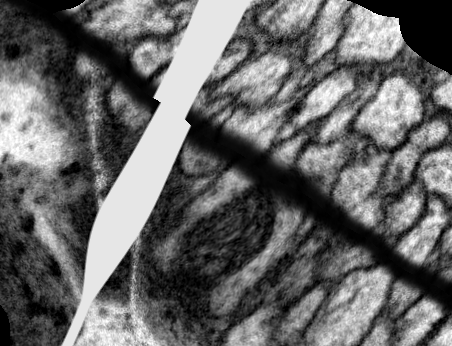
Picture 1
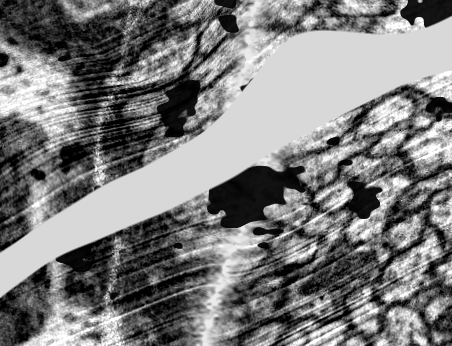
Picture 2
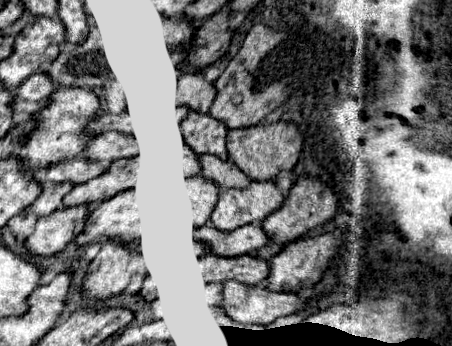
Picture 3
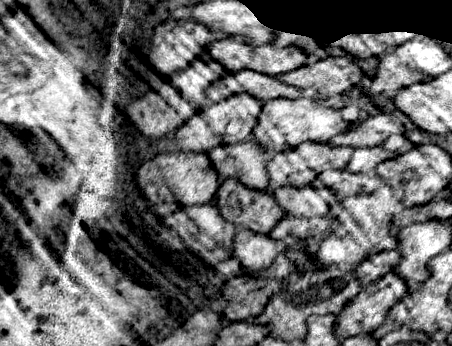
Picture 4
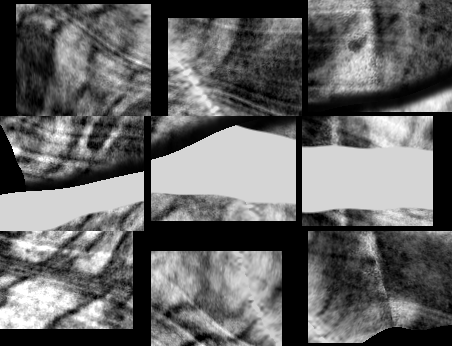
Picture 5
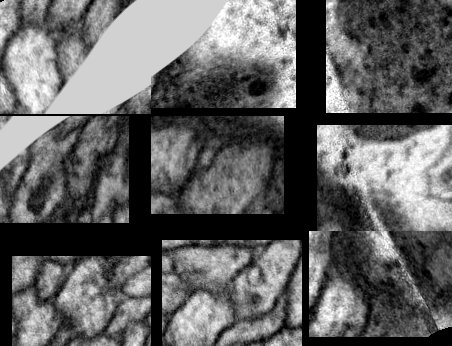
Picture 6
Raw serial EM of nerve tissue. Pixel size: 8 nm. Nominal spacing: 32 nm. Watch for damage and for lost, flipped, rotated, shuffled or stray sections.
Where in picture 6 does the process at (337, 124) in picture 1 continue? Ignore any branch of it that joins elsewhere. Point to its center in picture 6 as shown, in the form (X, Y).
(133, 345)

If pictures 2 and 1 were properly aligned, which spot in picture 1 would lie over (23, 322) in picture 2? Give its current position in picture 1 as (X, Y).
(61, 321)

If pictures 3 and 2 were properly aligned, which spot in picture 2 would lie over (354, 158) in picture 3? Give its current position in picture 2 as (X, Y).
(100, 131)

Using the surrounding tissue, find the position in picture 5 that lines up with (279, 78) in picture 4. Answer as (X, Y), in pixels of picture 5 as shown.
(205, 330)

